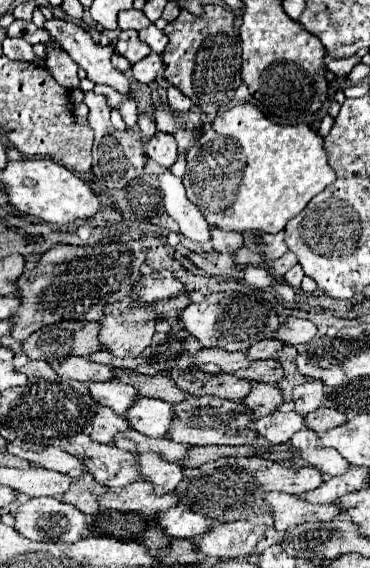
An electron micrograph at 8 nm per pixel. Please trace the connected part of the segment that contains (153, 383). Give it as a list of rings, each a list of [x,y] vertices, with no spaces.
[[[112,368],[114,378],[126,384],[132,384],[134,388],[138,388],[138,396],[144,398],[158,398],[158,400],[166,400],[170,404],[182,402],[188,398],[188,394],[184,394],[180,388],[174,386],[174,382],[168,376],[142,376],[142,374],[132,374],[120,368]]]

